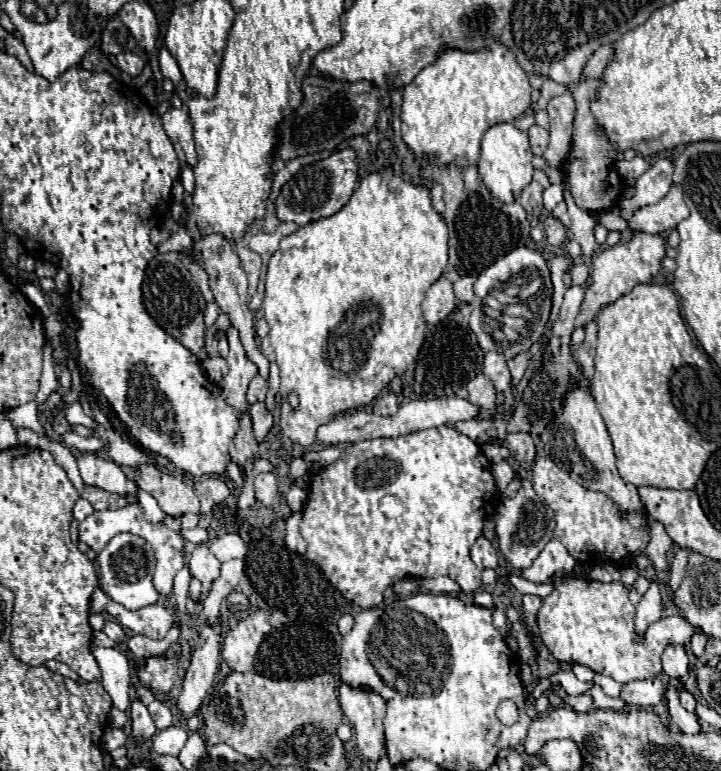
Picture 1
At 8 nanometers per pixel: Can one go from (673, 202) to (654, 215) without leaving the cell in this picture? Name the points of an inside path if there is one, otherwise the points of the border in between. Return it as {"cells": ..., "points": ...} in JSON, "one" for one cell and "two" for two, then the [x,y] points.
{"cells":"one","points":[[663,206]]}

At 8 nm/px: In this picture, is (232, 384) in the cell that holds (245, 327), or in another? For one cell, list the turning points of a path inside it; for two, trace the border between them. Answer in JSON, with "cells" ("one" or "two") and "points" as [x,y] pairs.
{"cells":"two","points":[[231,327],[238,330],[239,339],[246,351],[246,356],[258,367],[258,375]]}

